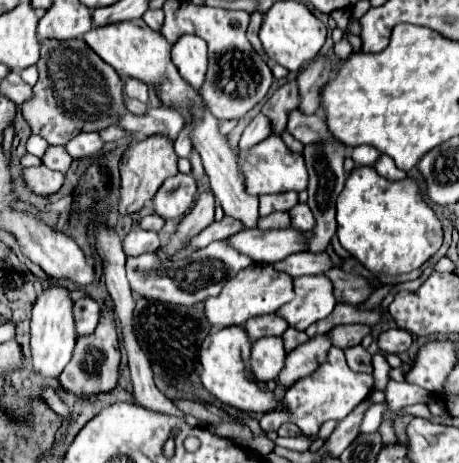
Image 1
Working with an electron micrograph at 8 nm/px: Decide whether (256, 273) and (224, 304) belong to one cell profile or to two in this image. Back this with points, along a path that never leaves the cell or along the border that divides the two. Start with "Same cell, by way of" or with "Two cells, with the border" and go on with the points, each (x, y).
Same cell, by way of (228, 290)

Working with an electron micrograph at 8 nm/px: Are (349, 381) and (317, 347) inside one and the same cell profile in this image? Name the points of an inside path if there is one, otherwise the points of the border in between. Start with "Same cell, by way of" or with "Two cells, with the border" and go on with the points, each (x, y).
Two cells, with the border (287, 389), (294, 382), (310, 375), (320, 364), (323, 364), (331, 347)

